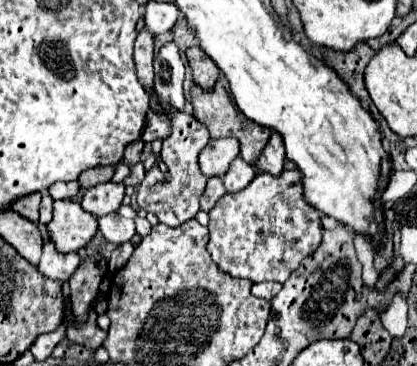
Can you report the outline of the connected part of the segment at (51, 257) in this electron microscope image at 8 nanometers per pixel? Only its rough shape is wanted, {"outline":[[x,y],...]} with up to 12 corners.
{"outline":[[43,244],[39,272],[67,280],[81,262],[77,252],[61,254]]}

